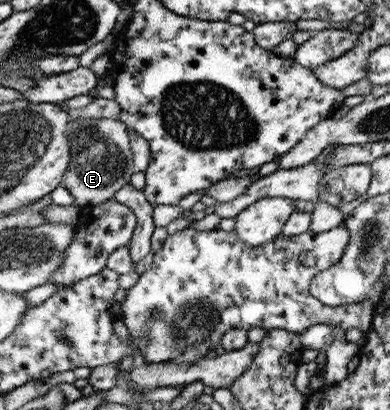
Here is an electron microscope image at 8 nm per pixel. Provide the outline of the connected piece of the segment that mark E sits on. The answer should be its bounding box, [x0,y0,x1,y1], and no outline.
[60,117,133,204]

